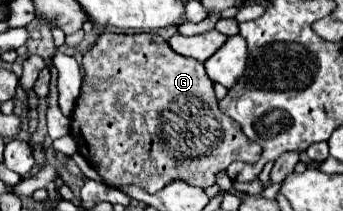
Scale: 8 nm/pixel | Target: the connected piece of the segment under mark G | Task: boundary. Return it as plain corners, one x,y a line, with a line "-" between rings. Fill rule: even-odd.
101,33
99,39
95,41
95,45
83,55
83,87
81,87
81,97
77,99
77,105
73,109
71,115
71,135
79,145
79,153
91,163
91,167
101,175
101,179
105,181
105,185
109,187
125,187
125,185
137,185
147,193
155,193
159,189
163,189
167,185
167,181
171,179
183,179
195,187
209,187
215,183
215,175
221,169
227,169
231,165
231,161
243,161
243,163
255,163
261,157
261,147
259,143
251,143
245,135
243,129
233,121
227,119
219,107
217,107
217,97
213,91
213,81
207,77
203,63
199,63
197,59
191,57
183,57
179,53
175,53
167,41
159,35
153,33
135,33
135,35
125,35
125,33

